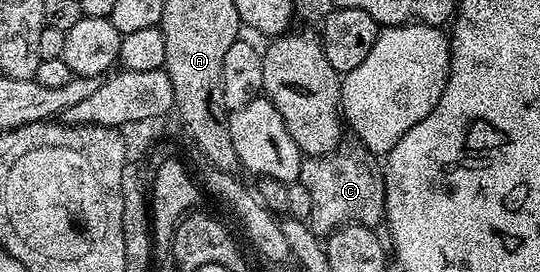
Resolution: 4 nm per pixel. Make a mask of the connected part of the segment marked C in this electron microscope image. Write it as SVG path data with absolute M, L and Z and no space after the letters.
M343 143L323 157L306 157L298 181L308 187L308 196L312 198L312 215L309 226L319 235L329 235L342 225L351 223L378 227L383 224L386 216L386 175L379 158L360 143Z

